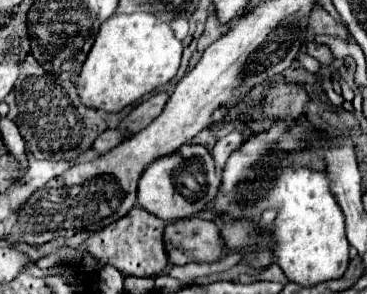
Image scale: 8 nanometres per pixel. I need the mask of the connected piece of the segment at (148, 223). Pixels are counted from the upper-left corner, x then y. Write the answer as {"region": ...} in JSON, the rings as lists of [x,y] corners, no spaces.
{"region":[[[134,207],[124,215],[122,219],[114,221],[110,227],[92,233],[86,239],[86,251],[100,259],[102,265],[112,265],[118,267],[118,271],[136,277],[146,277],[146,275],[158,275],[166,265],[168,265],[168,255],[164,251],[164,221],[150,215],[142,207]]]}

